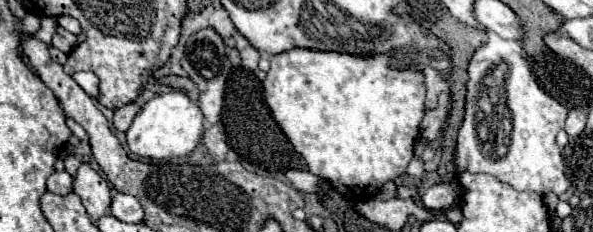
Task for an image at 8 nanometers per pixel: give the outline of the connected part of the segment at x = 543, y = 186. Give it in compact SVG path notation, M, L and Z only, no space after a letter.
M488 31L488 37L488 43L474 53L468 65L470 79L468 79L468 95L466 95L466 117L458 133L456 165L462 171L490 173L502 183L508 183L518 191L536 191L540 195L556 193L560 197L568 189L570 181L566 179L564 173L566 165L564 165L562 149L556 145L556 135L564 127L568 109L556 103L550 95L546 95L538 87L526 57L522 57L522 43L506 41L498 37L494 31Z

